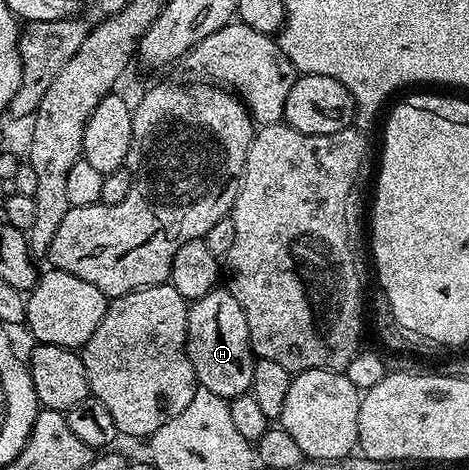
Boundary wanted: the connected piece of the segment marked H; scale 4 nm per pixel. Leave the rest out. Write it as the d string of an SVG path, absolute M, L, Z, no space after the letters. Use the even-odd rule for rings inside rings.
M219 286L193 301L186 313L186 353L192 362L194 379L212 394L220 394L227 402L247 395L252 386L252 370L256 359L250 349L248 322L240 302L225 287Z

